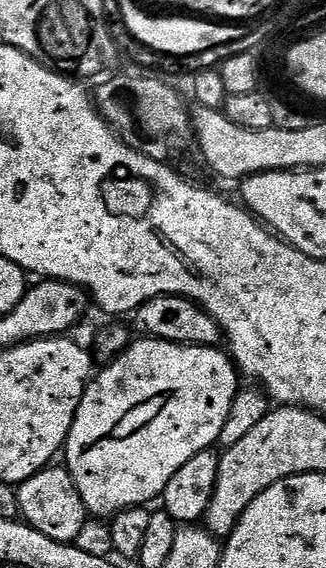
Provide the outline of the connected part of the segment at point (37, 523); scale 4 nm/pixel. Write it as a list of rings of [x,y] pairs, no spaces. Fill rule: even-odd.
[[[58,464],[36,472],[28,480],[17,483],[18,513],[21,521],[36,532],[48,536],[53,542],[74,544],[80,530],[88,521],[86,505],[80,500],[80,492],[72,480],[70,471]]]

